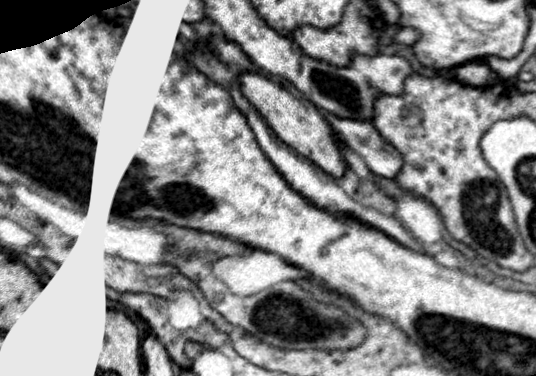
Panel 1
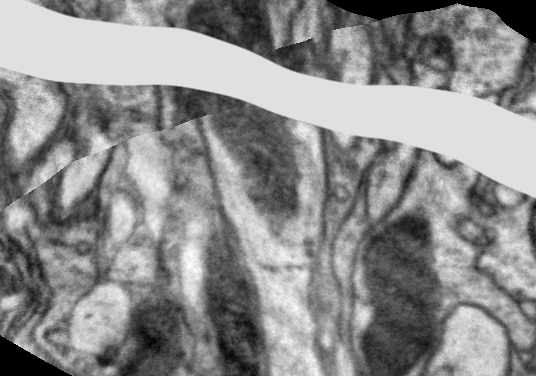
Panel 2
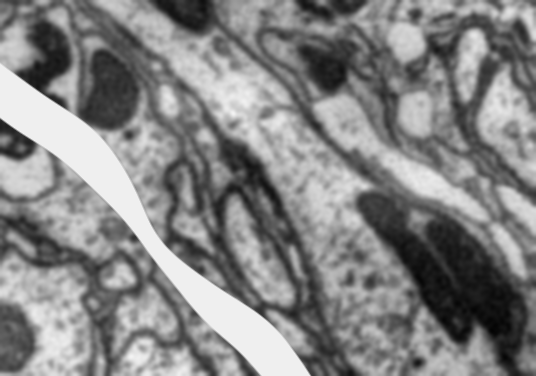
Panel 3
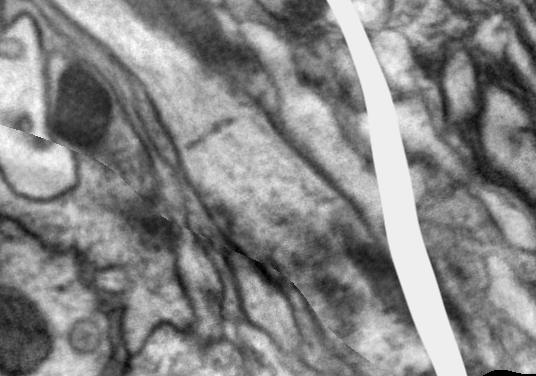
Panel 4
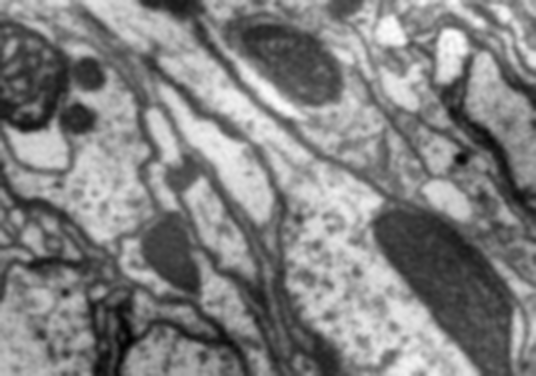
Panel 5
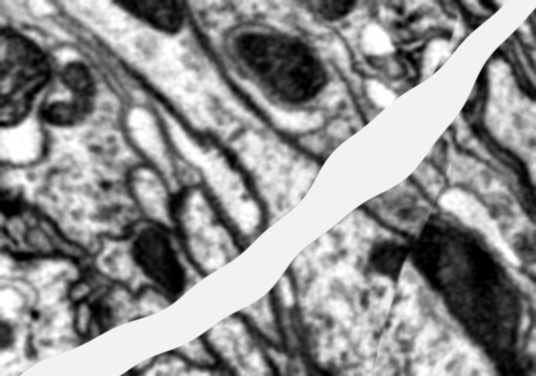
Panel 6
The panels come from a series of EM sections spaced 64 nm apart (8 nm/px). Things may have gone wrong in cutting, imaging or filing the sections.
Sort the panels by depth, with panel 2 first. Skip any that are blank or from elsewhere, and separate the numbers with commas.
2, 4, 3, 1, 6, 5

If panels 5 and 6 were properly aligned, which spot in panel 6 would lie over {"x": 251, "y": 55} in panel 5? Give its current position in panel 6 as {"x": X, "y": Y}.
{"x": 238, "y": 59}

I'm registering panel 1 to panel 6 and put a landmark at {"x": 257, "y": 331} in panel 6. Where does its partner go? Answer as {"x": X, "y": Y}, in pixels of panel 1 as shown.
{"x": 270, "y": 86}

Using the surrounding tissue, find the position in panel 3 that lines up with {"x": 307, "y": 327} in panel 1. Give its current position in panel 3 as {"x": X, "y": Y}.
{"x": 303, "y": 53}

